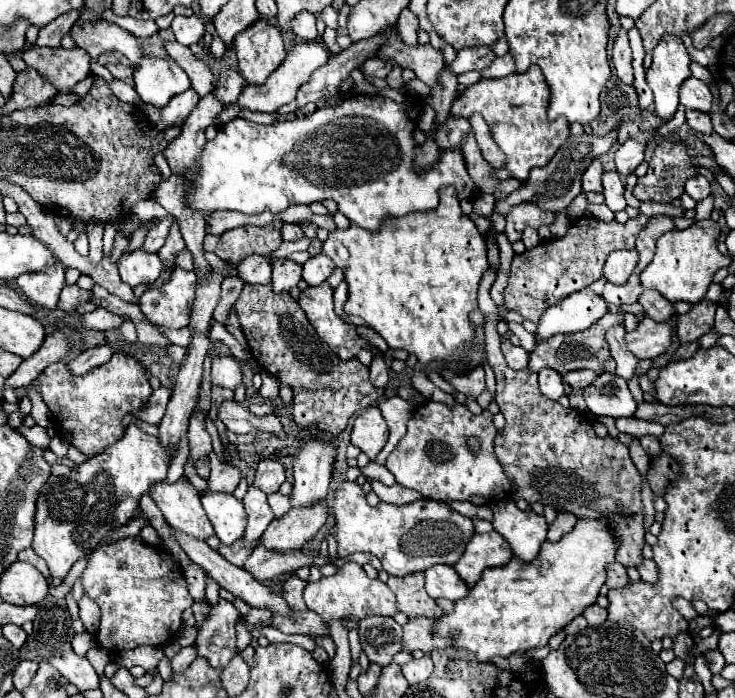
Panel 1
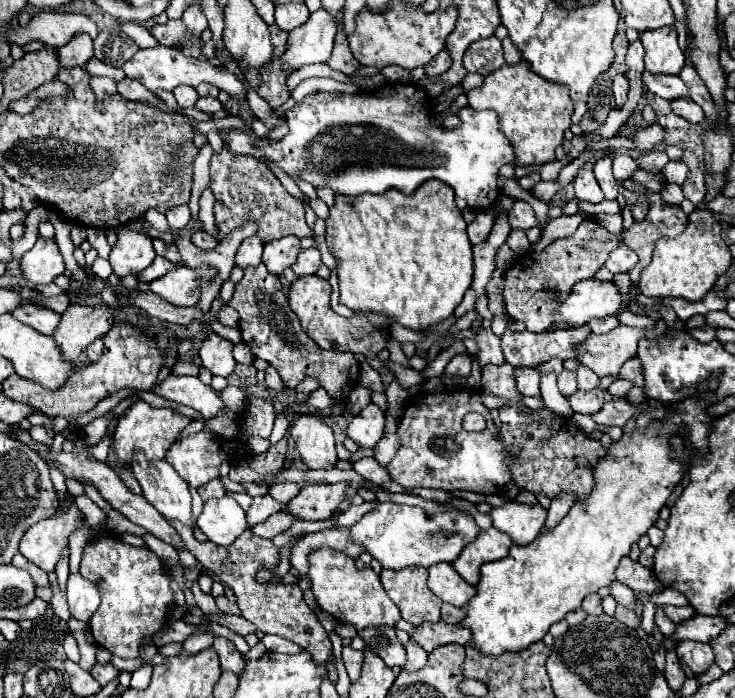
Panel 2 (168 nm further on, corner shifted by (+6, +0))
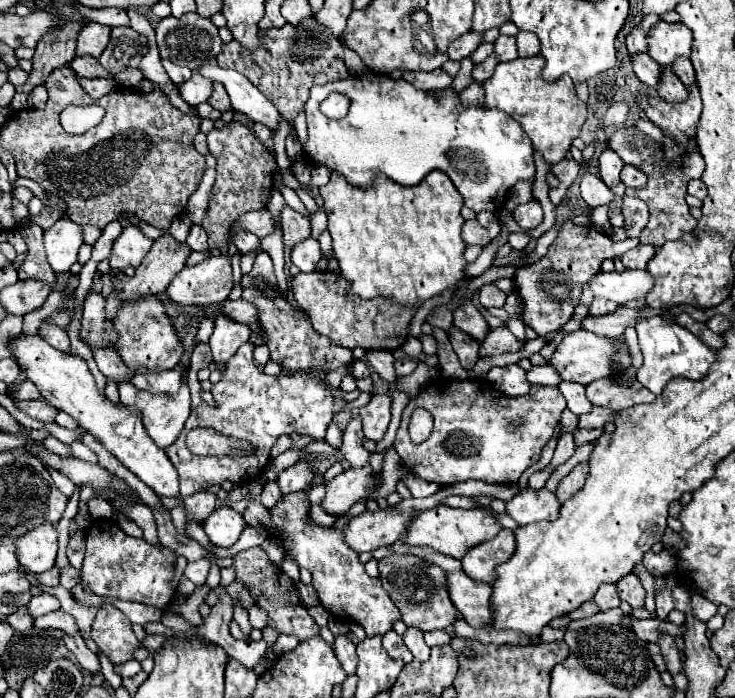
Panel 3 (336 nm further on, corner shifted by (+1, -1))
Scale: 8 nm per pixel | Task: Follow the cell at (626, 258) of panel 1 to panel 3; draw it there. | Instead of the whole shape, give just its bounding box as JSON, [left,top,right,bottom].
[621,244,655,268]

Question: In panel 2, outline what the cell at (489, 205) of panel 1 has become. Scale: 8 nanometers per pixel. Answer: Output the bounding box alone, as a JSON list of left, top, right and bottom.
[326,179,474,331]

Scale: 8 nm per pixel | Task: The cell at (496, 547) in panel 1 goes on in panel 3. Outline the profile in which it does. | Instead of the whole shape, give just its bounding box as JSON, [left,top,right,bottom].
[463,530,517,582]

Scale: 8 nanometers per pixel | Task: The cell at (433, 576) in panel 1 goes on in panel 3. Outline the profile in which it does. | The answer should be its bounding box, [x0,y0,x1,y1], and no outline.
[449,572,493,628]

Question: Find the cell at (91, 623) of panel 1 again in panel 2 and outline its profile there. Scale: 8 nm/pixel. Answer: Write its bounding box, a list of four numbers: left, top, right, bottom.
[68,575,100,623]

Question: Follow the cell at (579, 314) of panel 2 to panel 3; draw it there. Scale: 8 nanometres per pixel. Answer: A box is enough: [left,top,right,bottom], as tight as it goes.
[589,270,653,304]

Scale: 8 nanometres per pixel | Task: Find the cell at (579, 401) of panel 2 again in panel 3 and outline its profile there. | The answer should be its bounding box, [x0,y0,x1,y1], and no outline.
[559,382,591,416]

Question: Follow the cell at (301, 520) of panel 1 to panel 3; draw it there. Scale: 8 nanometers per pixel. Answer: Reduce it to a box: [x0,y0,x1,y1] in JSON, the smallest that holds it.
[321,464,377,516]

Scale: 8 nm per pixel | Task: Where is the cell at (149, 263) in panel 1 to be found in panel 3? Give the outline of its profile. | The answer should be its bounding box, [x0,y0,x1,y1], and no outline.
[109,226,153,270]

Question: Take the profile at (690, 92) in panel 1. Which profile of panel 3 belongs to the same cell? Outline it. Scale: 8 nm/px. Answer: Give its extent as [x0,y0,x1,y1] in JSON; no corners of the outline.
[631,52,661,88]

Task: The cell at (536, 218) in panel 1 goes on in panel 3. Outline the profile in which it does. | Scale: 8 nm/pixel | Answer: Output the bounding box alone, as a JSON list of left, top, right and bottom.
[513,200,543,230]

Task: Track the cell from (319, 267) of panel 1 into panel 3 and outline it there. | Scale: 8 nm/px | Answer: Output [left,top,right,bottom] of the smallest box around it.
[291,238,321,272]

